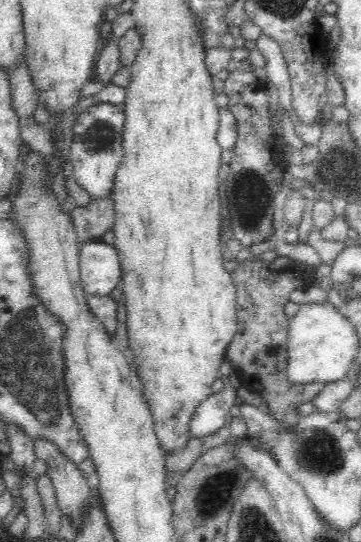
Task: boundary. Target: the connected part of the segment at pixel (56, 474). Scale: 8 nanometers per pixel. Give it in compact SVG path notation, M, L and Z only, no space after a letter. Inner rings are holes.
M37 435L34 439L36 458L46 462L47 476L54 486L54 492L61 514L70 516L77 526L86 507L86 498L91 488L85 481L77 462L69 459L57 442Z

